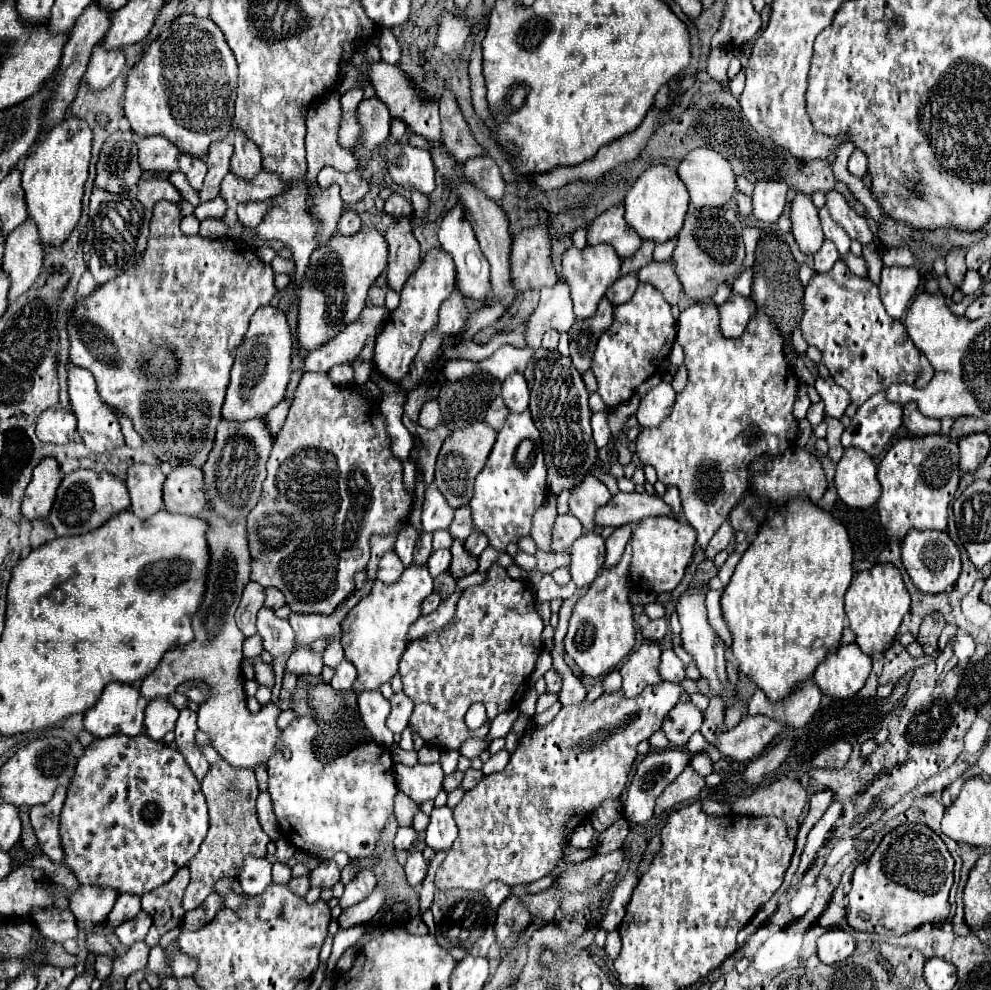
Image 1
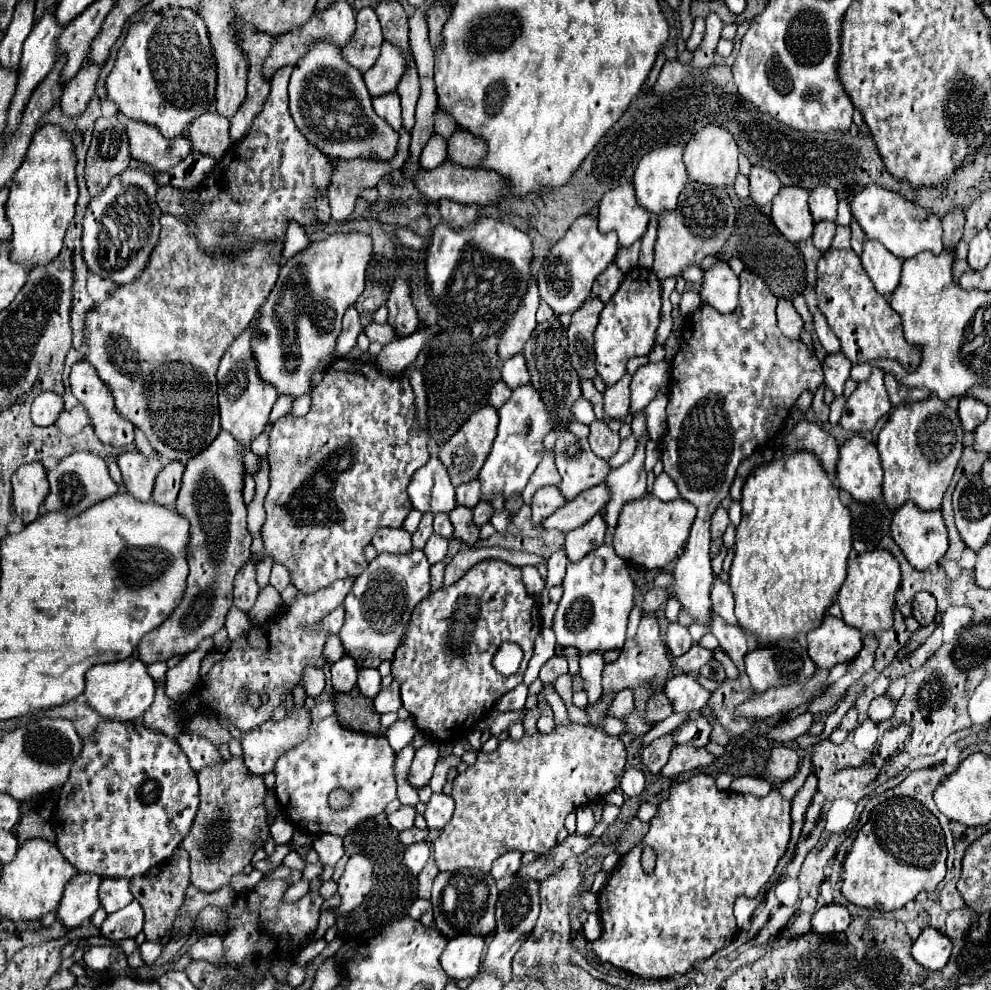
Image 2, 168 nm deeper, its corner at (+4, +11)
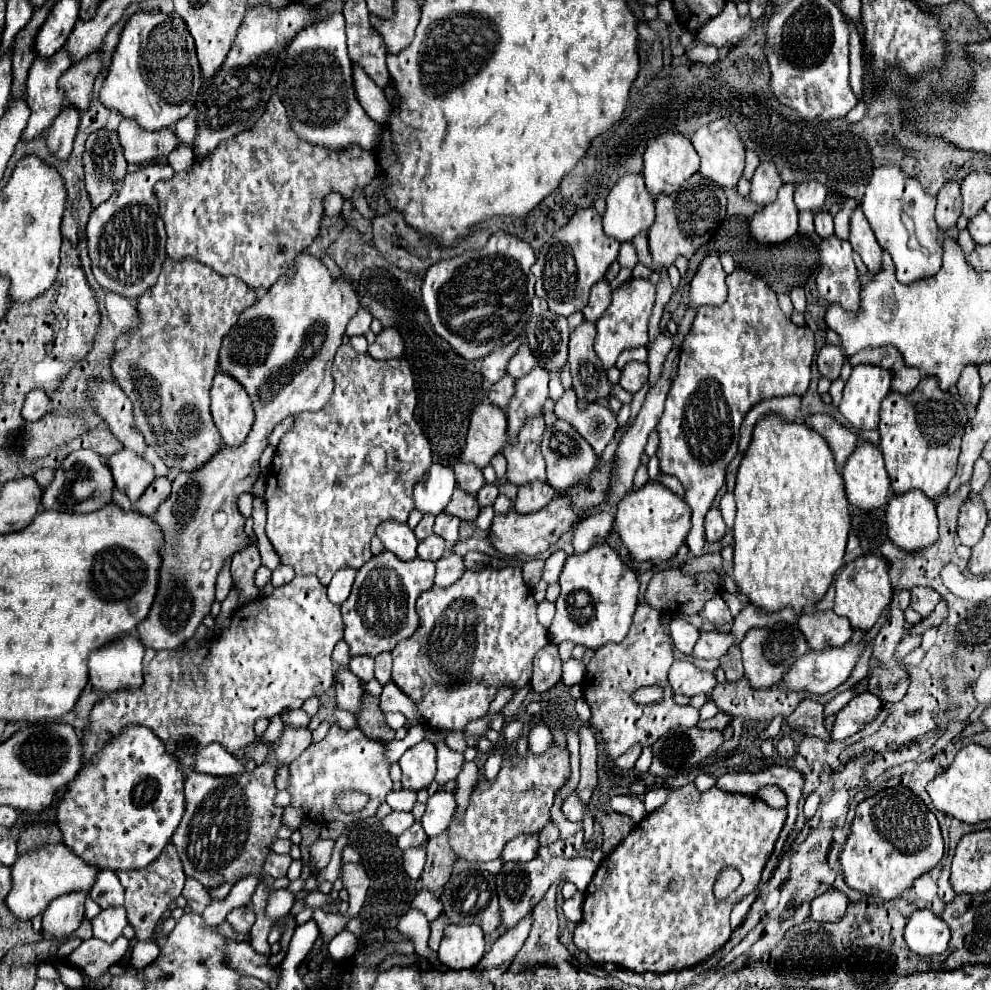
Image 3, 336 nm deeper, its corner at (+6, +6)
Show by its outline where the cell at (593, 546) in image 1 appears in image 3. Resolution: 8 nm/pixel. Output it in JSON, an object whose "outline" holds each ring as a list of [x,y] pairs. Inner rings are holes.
{"outline":[[[610,512],[590,514],[582,522],[578,522],[578,526],[574,526],[574,538],[572,538],[574,554],[582,554],[592,546],[602,544],[606,534],[612,530],[612,524],[614,516]]]}

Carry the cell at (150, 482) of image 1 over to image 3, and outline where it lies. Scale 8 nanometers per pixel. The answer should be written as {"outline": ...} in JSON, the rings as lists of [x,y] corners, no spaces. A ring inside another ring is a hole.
{"outline":[[[126,448],[112,454],[108,458],[108,466],[110,466],[110,472],[116,474],[118,490],[128,494],[132,504],[138,502],[138,498],[144,494],[144,490],[156,478],[152,466],[148,462],[144,462],[142,456],[138,456],[132,450],[126,450]]]}

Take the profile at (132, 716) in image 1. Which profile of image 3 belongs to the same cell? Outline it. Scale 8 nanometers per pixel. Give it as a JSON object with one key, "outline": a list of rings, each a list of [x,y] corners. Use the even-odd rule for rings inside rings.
{"outline":[[[138,632],[116,638],[106,648],[90,654],[88,684],[102,694],[114,694],[114,692],[122,692],[122,690],[138,690],[142,686],[142,656],[144,656],[144,646],[138,642]]]}

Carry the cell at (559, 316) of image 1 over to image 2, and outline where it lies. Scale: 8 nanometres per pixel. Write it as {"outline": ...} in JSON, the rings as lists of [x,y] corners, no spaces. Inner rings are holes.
{"outline":[[[530,285],[522,307],[518,309],[518,313],[512,317],[512,321],[506,325],[504,333],[500,335],[500,343],[498,343],[498,357],[502,361],[510,359],[516,353],[522,353],[524,343],[528,341],[528,337],[532,335],[534,327],[536,327],[536,309],[540,303],[540,295],[536,285]]]}

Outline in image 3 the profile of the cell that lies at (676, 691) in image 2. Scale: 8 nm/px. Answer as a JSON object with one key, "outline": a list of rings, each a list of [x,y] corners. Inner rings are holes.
{"outline":[[[676,660],[668,674],[670,686],[674,694],[696,696],[696,694],[710,694],[716,686],[716,678],[710,672],[696,668],[690,660]]]}

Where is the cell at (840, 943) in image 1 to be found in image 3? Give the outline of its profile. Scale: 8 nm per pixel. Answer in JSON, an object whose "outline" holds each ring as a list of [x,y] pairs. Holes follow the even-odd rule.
{"outline":[[[828,890],[812,900],[810,918],[816,922],[840,922],[846,914],[848,898],[838,890]]]}

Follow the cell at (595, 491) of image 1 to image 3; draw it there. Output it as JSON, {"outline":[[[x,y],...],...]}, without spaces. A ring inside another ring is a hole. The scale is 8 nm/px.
{"outline":[[[556,420],[554,426],[546,428],[542,438],[542,454],[546,460],[546,476],[548,484],[558,492],[564,494],[570,488],[578,486],[582,478],[588,478],[594,472],[594,466],[598,464],[598,456],[592,450],[592,446],[564,420]]]}

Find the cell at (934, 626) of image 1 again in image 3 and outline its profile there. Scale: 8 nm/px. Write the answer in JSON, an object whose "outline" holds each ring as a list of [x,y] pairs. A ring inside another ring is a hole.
{"outline":[[[914,588],[914,590],[910,590],[910,608],[916,610],[922,618],[926,618],[936,608],[938,602],[940,602],[938,592],[934,592],[930,588]]]}

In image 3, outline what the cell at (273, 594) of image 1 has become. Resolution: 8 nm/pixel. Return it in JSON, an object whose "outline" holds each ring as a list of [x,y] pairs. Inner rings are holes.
{"outline":[[[280,564],[280,566],[272,572],[272,584],[274,584],[274,586],[284,586],[284,584],[288,584],[292,578],[294,578],[294,570],[292,570],[290,566],[284,566],[284,564]]]}

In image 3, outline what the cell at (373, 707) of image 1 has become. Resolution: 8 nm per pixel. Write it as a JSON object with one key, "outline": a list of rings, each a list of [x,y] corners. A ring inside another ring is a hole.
{"outline":[[[350,658],[350,670],[366,684],[374,678],[374,660],[370,660],[370,658]]]}

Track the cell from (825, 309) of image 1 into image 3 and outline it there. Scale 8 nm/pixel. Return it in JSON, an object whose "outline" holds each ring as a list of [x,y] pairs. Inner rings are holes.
{"outline":[[[832,236],[822,242],[816,292],[826,306],[838,304],[850,312],[858,310],[862,284],[852,254],[852,246],[846,240]]]}

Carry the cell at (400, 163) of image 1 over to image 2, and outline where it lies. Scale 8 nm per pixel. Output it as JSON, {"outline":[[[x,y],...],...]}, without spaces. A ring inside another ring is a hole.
{"outline":[[[324,39],[308,49],[290,75],[288,95],[296,127],[324,155],[332,159],[366,157],[374,161],[390,161],[394,157],[398,133],[376,117],[362,73],[344,59],[336,43]]]}

